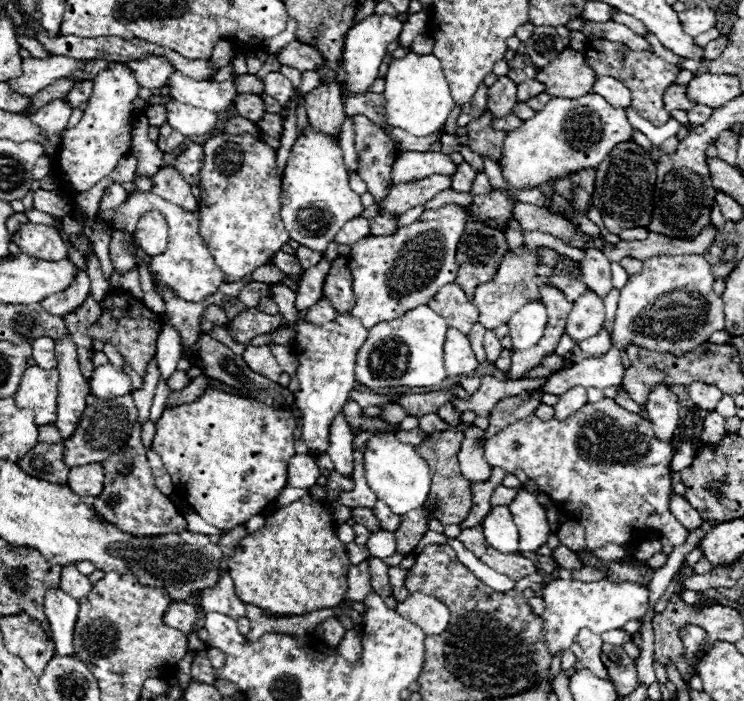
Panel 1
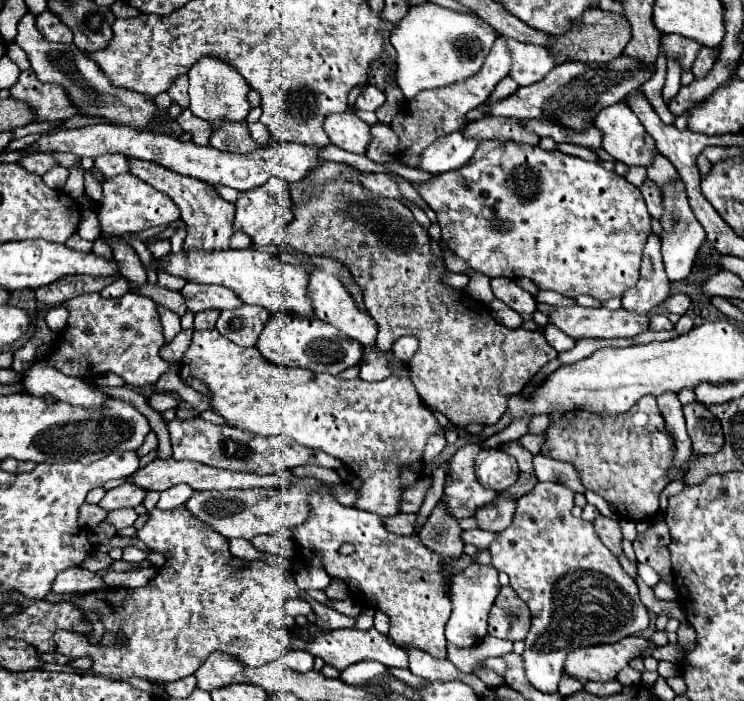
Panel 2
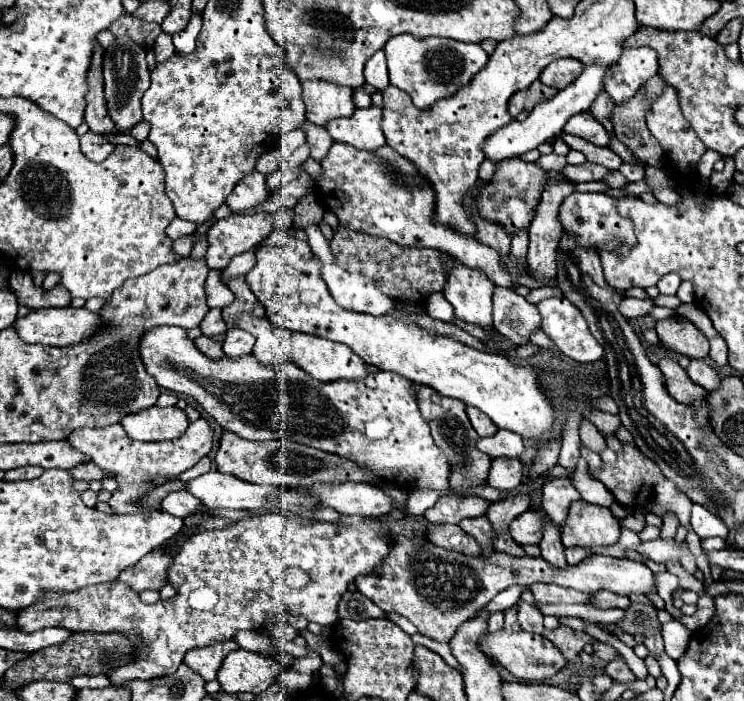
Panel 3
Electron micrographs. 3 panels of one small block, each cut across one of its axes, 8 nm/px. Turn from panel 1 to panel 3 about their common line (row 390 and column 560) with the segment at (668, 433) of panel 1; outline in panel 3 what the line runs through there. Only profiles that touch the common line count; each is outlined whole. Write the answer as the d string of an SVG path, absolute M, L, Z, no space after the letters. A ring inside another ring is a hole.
M496 632L496 634L488 634L482 642L480 648L500 666L504 666L508 672L512 672L516 678L528 680L528 682L546 682L550 680L554 674L558 674L560 670L566 668L566 658L562 656L562 652L544 636L532 634L532 632Z

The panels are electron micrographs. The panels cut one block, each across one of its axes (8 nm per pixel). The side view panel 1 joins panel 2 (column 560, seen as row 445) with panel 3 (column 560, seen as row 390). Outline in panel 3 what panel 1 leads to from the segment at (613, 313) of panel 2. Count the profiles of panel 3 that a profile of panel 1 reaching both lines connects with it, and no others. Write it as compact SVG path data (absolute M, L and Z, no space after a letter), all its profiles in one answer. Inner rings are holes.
M564 296L548 298L538 304L538 310L542 314L542 330L554 340L564 356L580 364L602 358L602 346L594 340L584 316L572 302Z

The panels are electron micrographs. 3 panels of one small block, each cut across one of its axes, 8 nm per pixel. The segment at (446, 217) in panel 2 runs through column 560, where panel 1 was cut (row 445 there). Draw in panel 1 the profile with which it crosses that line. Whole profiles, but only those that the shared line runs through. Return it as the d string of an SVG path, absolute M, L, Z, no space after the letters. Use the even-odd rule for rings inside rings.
M208 388L204 394L192 402L182 404L170 410L170 414L162 414L156 422L156 436L152 450L164 462L166 472L172 476L174 488L184 500L196 510L200 518L218 530L234 528L236 524L248 522L252 516L262 514L262 510L278 496L278 492L288 482L288 460L296 454L294 450L294 430L298 428L298 420L292 412L276 410L262 402L244 398L244 396L206 396L206 394L228 394L220 388Z

